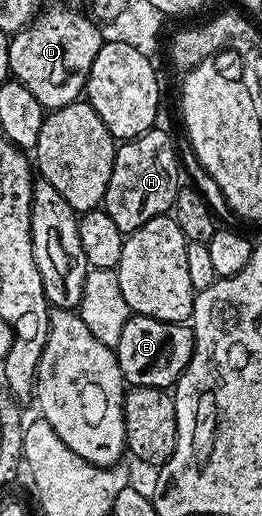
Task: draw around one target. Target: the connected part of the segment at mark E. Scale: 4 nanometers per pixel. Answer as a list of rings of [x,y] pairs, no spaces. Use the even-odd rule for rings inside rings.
[[[131,315],[116,347],[122,379],[135,388],[173,389],[188,366],[194,349],[194,330],[189,323],[160,322],[156,318]]]

